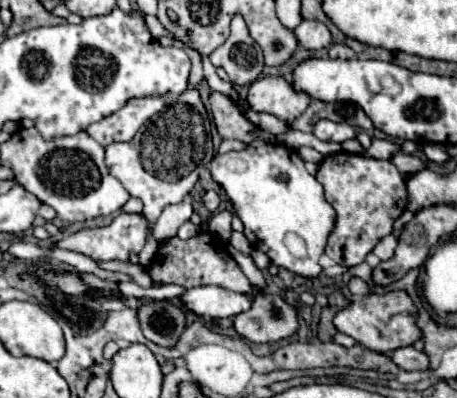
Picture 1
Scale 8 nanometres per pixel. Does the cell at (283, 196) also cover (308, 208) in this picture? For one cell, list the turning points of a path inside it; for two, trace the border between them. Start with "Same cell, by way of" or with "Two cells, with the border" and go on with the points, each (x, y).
Same cell, by way of (296, 205)

